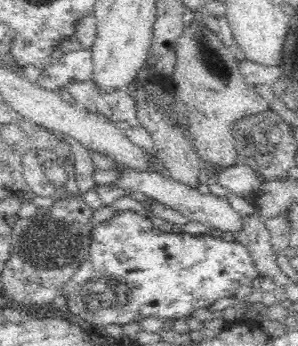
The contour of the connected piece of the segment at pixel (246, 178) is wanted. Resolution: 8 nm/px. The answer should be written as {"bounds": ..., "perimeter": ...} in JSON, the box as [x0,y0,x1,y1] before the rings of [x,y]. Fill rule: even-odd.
{"bounds":[211,161,263,201],"perimeter":[[[243,161],[229,167],[229,169],[219,171],[219,175],[212,177],[211,182],[217,183],[228,192],[251,201],[259,195],[259,189],[263,185],[257,173],[250,166],[245,165]]]}

